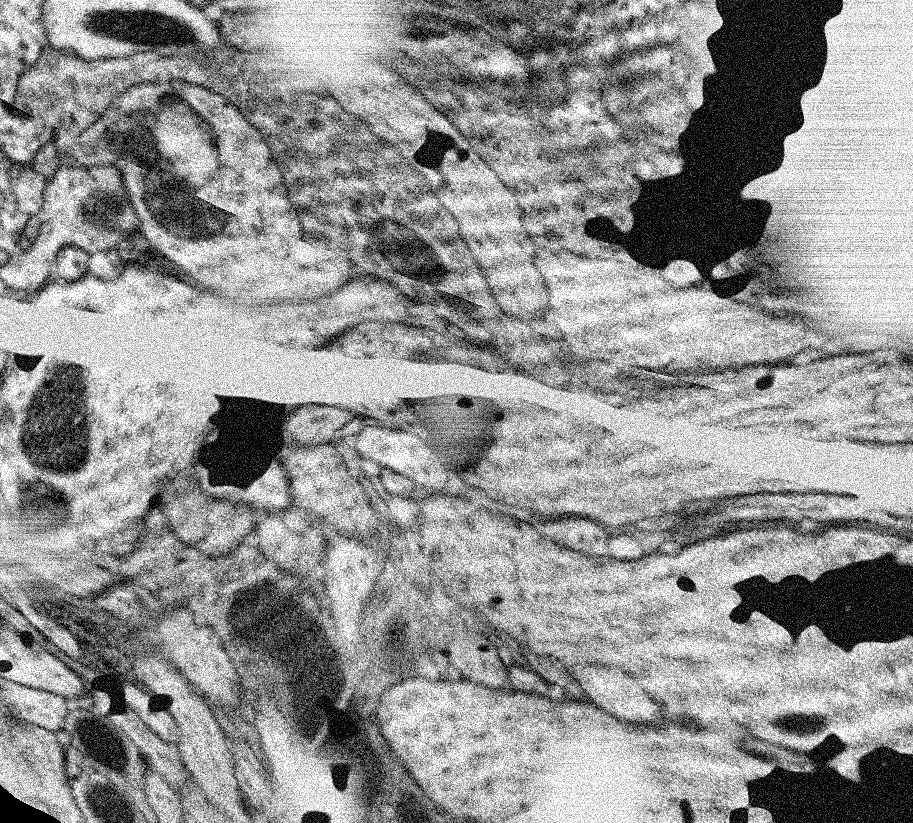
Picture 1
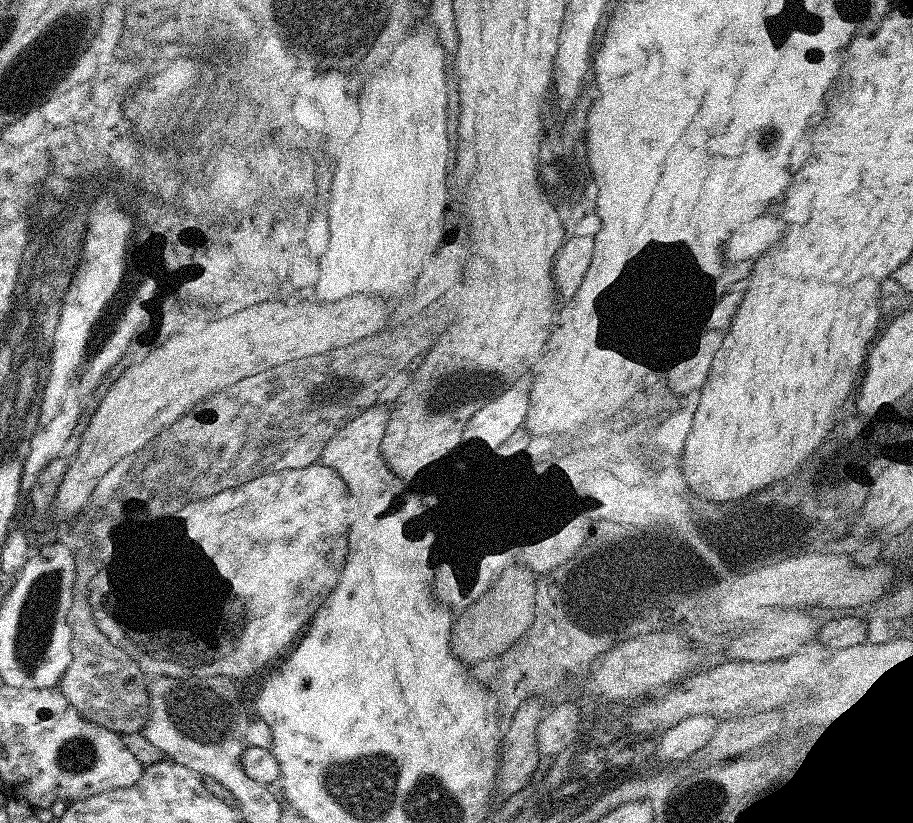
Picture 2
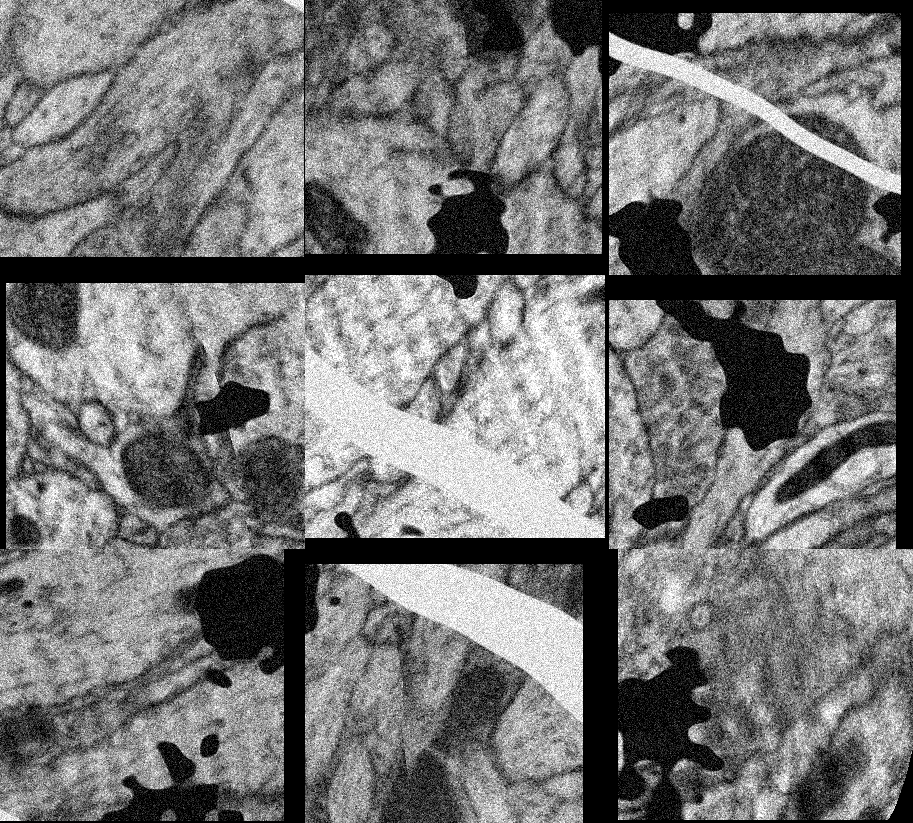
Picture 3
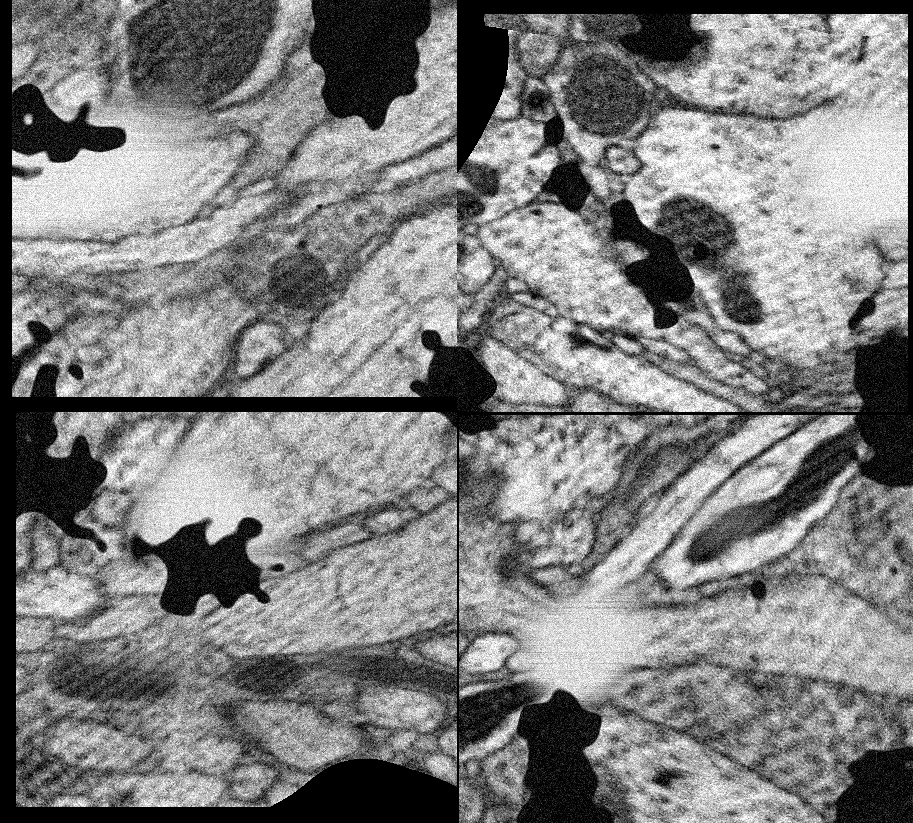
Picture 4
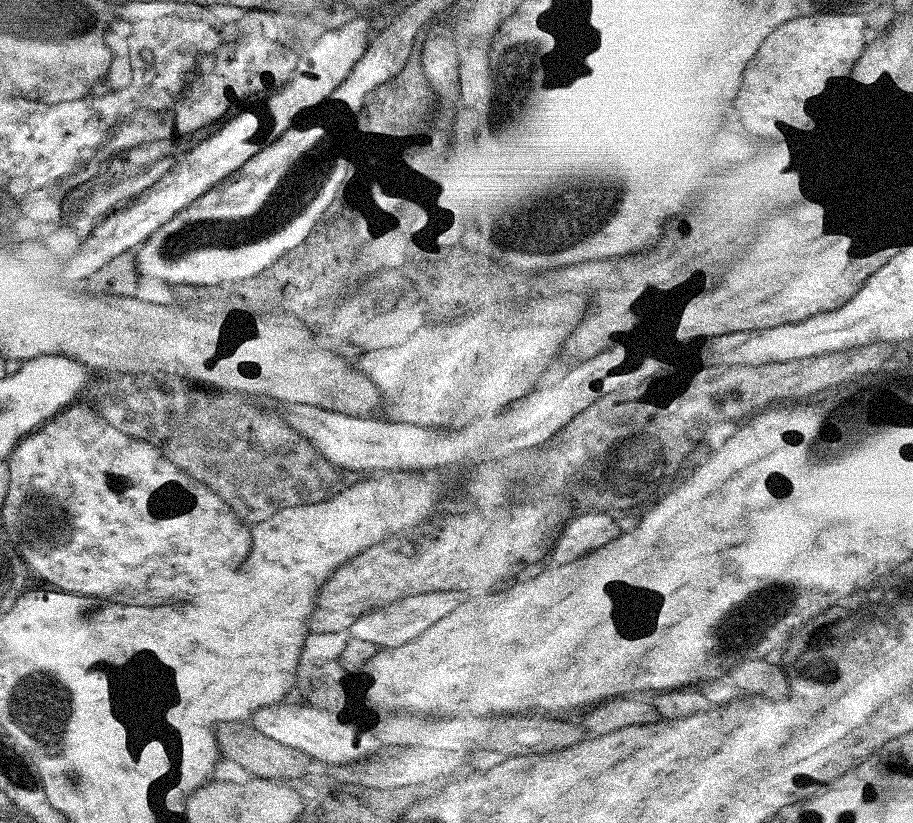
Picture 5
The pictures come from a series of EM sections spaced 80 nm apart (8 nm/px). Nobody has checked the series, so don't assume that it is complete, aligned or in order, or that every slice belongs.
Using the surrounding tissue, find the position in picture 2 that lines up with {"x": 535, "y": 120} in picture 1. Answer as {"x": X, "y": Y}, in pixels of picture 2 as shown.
{"x": 174, "y": 254}

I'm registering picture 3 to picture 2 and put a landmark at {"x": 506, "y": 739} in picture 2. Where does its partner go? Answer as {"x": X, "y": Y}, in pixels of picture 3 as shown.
{"x": 374, "y": 123}

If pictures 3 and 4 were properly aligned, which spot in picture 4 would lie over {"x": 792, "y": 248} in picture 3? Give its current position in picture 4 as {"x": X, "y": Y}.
{"x": 185, "y": 4}

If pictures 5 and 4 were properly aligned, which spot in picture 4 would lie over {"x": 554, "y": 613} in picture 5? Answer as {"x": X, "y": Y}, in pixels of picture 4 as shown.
{"x": 283, "y": 443}

